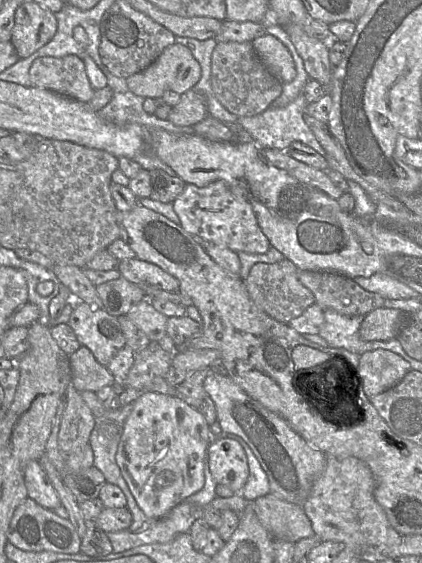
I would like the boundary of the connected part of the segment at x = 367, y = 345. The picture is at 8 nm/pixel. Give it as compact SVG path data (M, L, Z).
M325 309L325 320L319 336L326 340L327 346L345 348L361 355L367 351L385 349L402 356L405 352L397 338L387 341L364 341L360 338L359 327L365 316L346 316L332 309Z

